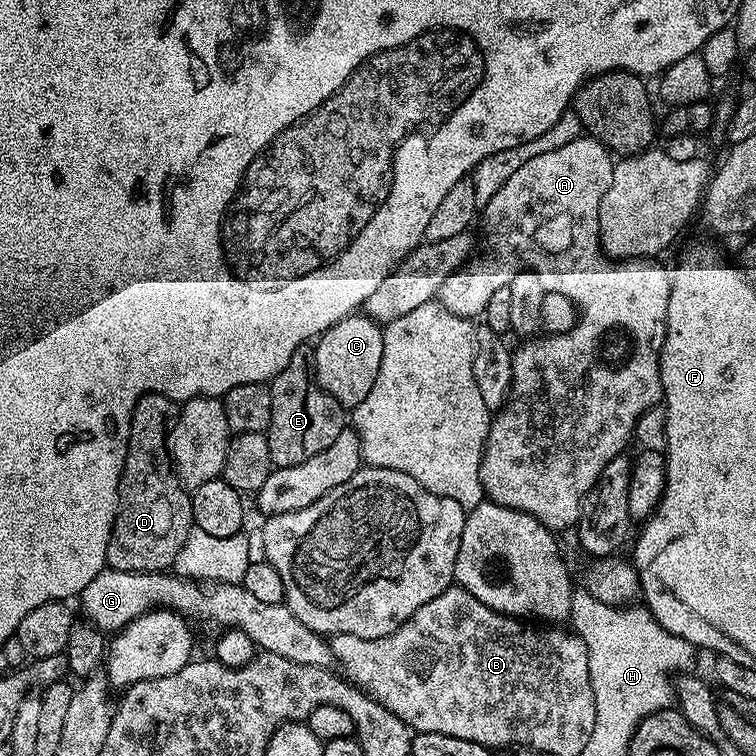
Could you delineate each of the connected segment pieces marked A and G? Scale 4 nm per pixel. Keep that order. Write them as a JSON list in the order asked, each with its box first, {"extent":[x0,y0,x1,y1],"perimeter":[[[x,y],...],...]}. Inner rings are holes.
[{"extent":[480,138,674,530],"perimeter":[[[581,138],[562,146],[562,150],[550,150],[546,154],[538,154],[538,158],[530,158],[530,162],[514,170],[510,178],[502,186],[498,194],[494,194],[496,204],[528,204],[528,208],[536,208],[536,212],[544,212],[544,220],[540,220],[540,228],[536,228],[536,240],[544,240],[544,252],[536,252],[540,256],[540,264],[548,268],[548,280],[544,283],[545,289],[558,294],[566,294],[576,306],[578,319],[571,332],[563,334],[544,334],[539,338],[529,339],[520,349],[513,351],[512,355],[512,385],[504,405],[491,419],[488,426],[488,441],[484,444],[484,453],[480,463],[480,481],[484,487],[485,497],[493,504],[500,504],[503,508],[513,508],[515,511],[532,515],[538,522],[551,530],[568,528],[580,516],[580,503],[584,495],[591,493],[604,474],[604,467],[615,456],[625,451],[628,439],[633,439],[636,424],[644,412],[650,411],[661,403],[664,386],[660,381],[660,351],[664,348],[664,335],[668,329],[668,303],[672,293],[674,279],[671,271],[667,272],[660,262],[649,262],[644,258],[637,258],[627,262],[617,262],[604,255],[600,246],[600,203],[610,190],[610,178],[614,156],[599,140]]]},{"extent":[78,567,333,668],"perimeter":[[[105,567],[103,572],[96,575],[94,582],[90,582],[90,586],[86,586],[83,592],[80,593],[78,603],[80,603],[81,610],[84,611],[85,618],[100,632],[113,632],[113,634],[116,634],[127,628],[132,621],[150,611],[167,610],[169,612],[179,612],[185,618],[201,616],[204,620],[213,620],[216,624],[225,624],[223,626],[225,629],[239,630],[242,634],[249,636],[253,645],[259,651],[278,654],[278,658],[290,658],[290,662],[298,662],[299,664],[318,668],[328,668],[333,663],[332,649],[325,642],[321,633],[312,632],[305,624],[298,622],[298,618],[290,611],[287,604],[261,602],[258,598],[251,596],[250,590],[246,590],[243,583],[216,584],[215,586],[205,587],[208,588],[205,592],[200,588],[203,587],[197,586],[187,576],[178,576],[171,571],[119,572],[113,568]]]}]

